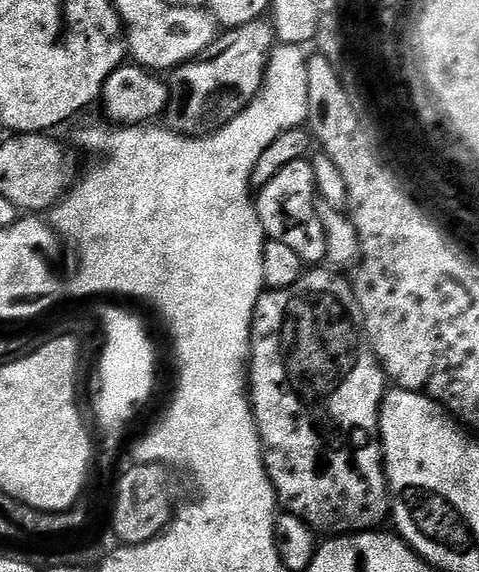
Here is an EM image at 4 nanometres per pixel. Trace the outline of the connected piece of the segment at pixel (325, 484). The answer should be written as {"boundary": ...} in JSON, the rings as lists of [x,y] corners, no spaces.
{"boundary":[[[308,269],[300,276],[298,281],[294,281],[294,285],[290,285],[286,289],[265,290],[264,294],[256,302],[254,309],[254,317],[252,318],[252,345],[250,348],[250,362],[246,368],[246,383],[249,396],[252,400],[252,412],[256,414],[256,428],[260,434],[260,443],[264,446],[264,465],[268,468],[268,475],[272,478],[272,484],[276,490],[277,500],[282,504],[283,510],[290,515],[297,515],[299,519],[304,520],[313,531],[324,537],[335,537],[337,535],[355,535],[358,531],[371,531],[379,528],[383,519],[387,520],[390,515],[390,496],[388,494],[388,478],[384,472],[384,450],[380,444],[380,406],[386,394],[386,376],[384,368],[380,362],[376,360],[376,355],[372,352],[372,348],[368,346],[365,336],[362,334],[361,324],[358,322],[358,308],[356,305],[356,293],[352,290],[352,284],[347,278],[343,279],[343,274],[337,273],[335,270],[320,271],[324,269]]]}

